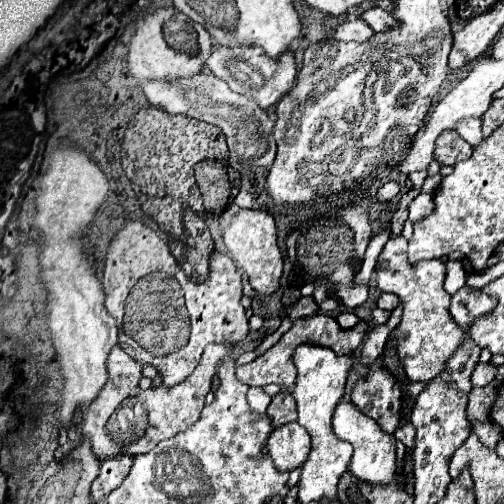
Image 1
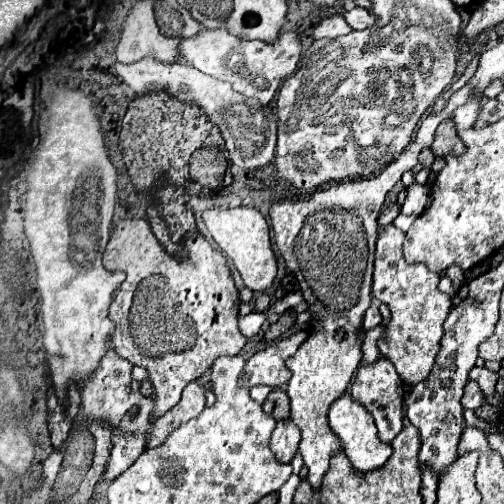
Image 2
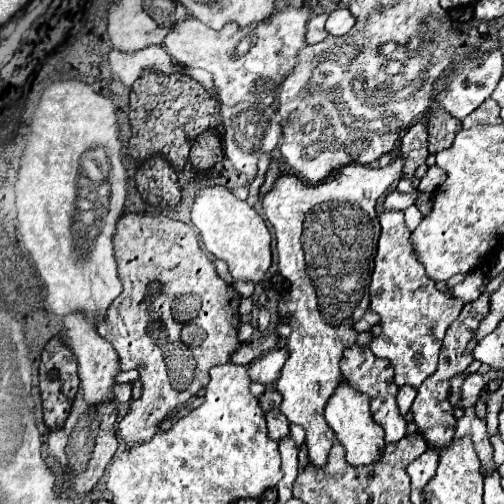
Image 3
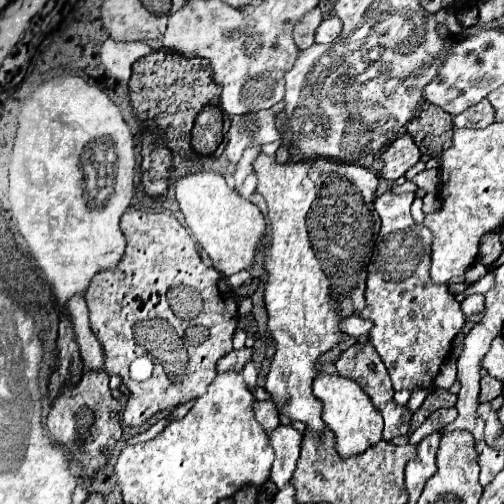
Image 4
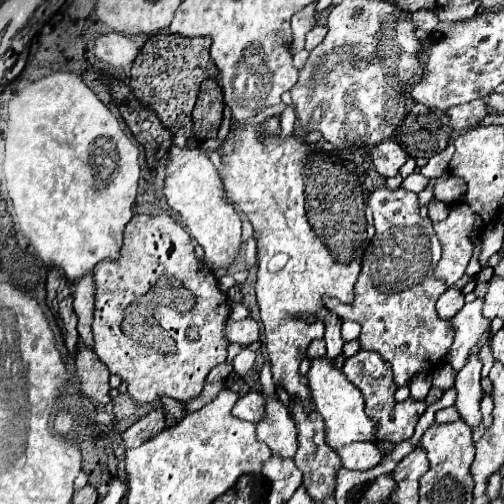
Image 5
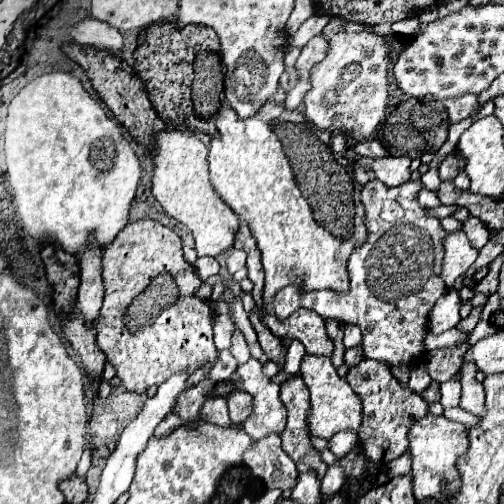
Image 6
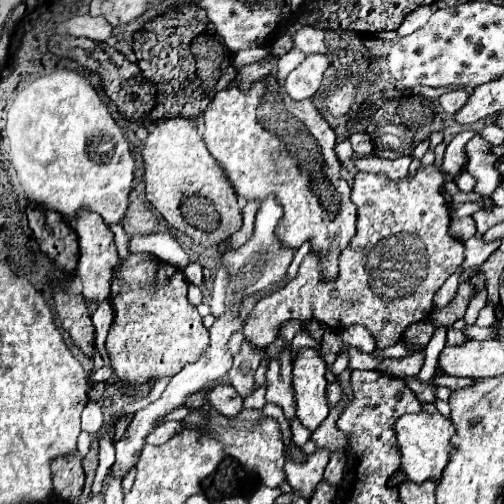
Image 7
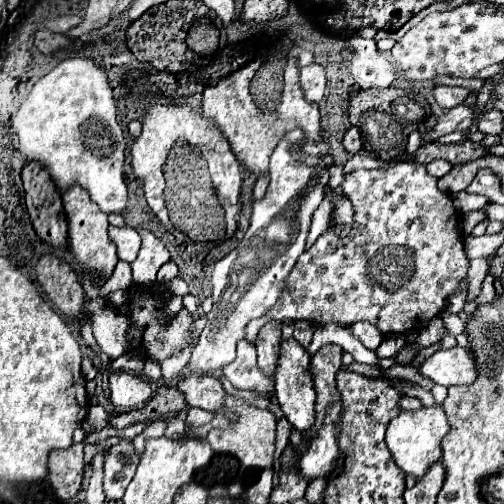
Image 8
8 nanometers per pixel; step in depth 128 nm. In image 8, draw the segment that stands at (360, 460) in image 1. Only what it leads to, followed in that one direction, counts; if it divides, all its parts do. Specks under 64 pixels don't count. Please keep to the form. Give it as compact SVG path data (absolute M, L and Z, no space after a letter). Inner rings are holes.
M294 338L280 342L280 356L278 356L276 374L274 374L274 378L276 378L276 400L282 408L284 418L300 432L304 432L312 426L314 402L316 402L316 396L312 392L312 376L308 376L308 360L310 360L310 354Z

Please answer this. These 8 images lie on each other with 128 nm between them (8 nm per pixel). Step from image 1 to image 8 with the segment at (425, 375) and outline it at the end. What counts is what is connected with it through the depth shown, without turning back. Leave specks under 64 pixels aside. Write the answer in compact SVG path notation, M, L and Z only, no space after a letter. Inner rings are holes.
M398 162L390 168L354 170L344 176L342 192L354 206L354 224L350 232L346 236L338 236L332 228L328 228L318 236L314 246L298 258L298 264L288 274L278 302L264 316L248 324L246 340L254 342L258 328L262 328L268 320L282 322L284 318L306 320L312 324L336 322L342 326L366 320L382 334L404 334L414 328L418 320L430 320L440 314L446 300L466 278L470 262L464 254L464 240L458 228L460 214L454 208L452 198L438 190L436 178L426 172L424 164Z

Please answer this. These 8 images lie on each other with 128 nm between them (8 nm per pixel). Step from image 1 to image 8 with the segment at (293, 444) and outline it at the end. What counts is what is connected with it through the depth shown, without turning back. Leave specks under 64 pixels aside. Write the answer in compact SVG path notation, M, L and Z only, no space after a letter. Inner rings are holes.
M198 372L184 374L178 380L176 390L182 392L186 404L192 408L202 408L208 412L216 412L222 408L224 388L214 376L198 376Z

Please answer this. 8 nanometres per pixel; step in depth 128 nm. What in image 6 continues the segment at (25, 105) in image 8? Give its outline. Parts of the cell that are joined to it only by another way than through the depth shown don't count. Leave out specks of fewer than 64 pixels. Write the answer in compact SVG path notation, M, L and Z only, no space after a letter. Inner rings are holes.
M50 72L50 74L44 74L36 80L32 80L30 84L26 84L18 94L16 98L10 102L10 108L8 108L8 118L6 118L6 136L8 136L8 144L6 144L6 170L8 170L8 184L10 184L10 190L12 190L12 196L14 196L14 204L16 204L16 210L22 218L22 224L24 228L30 232L30 236L36 240L36 242L58 242L66 252L70 254L80 254L88 240L90 238L96 238L100 242L100 246L106 246L110 244L116 234L128 224L128 210L130 210L130 202L134 200L134 194L136 194L136 186L138 186L138 180L140 180L140 162L138 162L138 156L136 152L132 150L130 142L124 138L122 134L122 128L118 126L116 120L112 120L104 108L98 104L98 100L90 98L90 94L84 90L82 82L72 76L70 72Z

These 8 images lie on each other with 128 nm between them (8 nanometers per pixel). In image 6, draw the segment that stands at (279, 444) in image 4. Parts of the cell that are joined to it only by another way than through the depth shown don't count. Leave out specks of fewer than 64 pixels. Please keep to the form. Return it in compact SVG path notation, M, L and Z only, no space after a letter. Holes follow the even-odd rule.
M250 358L246 364L236 368L236 374L242 380L242 390L248 392L254 400L252 414L242 422L242 430L258 440L258 436L268 436L272 432L282 434L286 424L284 404L278 398L278 386L270 382L268 376L262 374L262 364Z

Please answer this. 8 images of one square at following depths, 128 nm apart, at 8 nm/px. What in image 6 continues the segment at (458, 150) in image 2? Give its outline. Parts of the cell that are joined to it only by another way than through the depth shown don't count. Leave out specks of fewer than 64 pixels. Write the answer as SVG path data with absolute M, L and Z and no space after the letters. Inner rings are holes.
M432 96L416 100L408 98L400 102L384 120L382 128L378 130L378 140L384 144L390 156L408 156L408 158L420 158L428 150L438 150L446 138L448 138L448 116L444 112L444 106L434 100Z

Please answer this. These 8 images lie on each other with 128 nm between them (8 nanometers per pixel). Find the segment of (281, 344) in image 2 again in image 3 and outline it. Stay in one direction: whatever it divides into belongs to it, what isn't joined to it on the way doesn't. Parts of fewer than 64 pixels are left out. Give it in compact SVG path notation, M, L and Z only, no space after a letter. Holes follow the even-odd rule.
M286 348L268 352L266 356L262 356L260 360L256 360L248 366L250 380L256 380L260 384L272 384L280 376L280 368L284 366L286 358L288 358Z

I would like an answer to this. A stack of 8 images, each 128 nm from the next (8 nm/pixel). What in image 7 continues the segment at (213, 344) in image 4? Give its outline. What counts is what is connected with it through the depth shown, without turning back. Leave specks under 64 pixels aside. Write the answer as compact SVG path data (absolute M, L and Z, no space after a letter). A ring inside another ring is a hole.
M130 254L126 262L116 266L110 294L110 302L114 306L114 322L106 338L106 350L110 364L122 382L146 384L152 378L160 380L164 376L174 376L186 362L198 360L200 352L204 352L204 346L208 346L208 330L204 328L196 306L188 302L186 290L188 282L184 280L184 274L176 266L162 262L152 254Z

